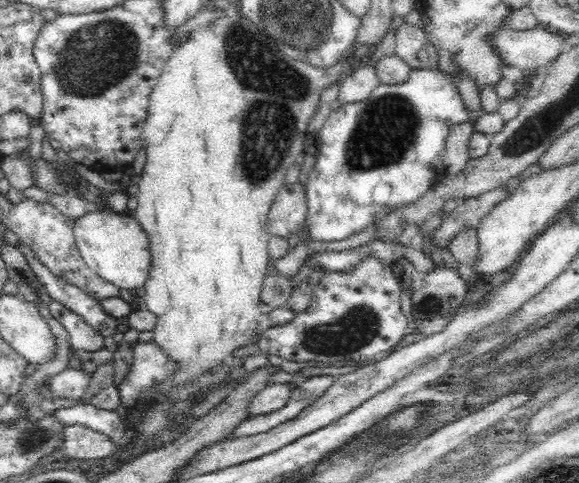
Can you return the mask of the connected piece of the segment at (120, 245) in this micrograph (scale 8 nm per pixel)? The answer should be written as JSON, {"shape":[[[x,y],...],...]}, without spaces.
{"shape":[[[104,209],[88,212],[76,218],[74,237],[87,266],[106,283],[129,291],[147,283],[152,263],[149,237],[134,216]]]}

